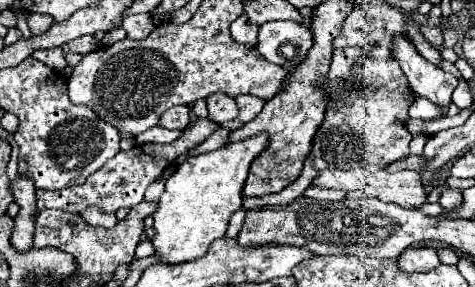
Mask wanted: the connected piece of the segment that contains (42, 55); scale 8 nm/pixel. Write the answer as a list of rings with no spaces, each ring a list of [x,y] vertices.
[[[53,48],[53,50],[35,50],[33,58],[37,58],[39,62],[47,64],[49,68],[55,68],[55,70],[65,70],[67,62],[65,62],[65,54],[61,48]]]

